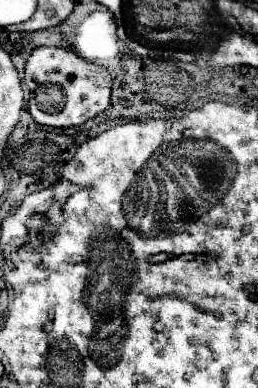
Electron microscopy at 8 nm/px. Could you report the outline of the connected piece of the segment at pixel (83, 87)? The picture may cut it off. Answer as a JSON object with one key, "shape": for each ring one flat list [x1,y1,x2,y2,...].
{"shape":[[38,46,32,50,26,68,24,84,30,90,28,110,38,124,44,126,78,126,96,114,104,112,110,104,112,78,100,64,86,62,76,52,56,46]]}

